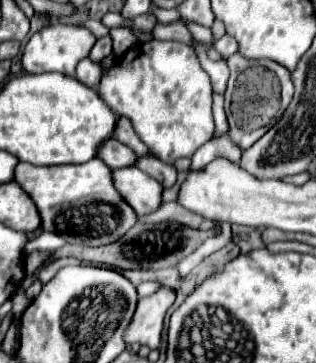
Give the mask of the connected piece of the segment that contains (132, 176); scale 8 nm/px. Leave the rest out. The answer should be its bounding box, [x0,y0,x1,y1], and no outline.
[114,166,162,216]

